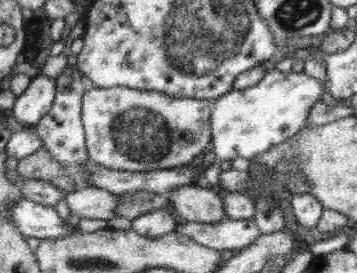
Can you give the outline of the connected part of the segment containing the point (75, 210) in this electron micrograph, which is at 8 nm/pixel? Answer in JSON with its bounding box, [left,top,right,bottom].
[66,188,119,220]

